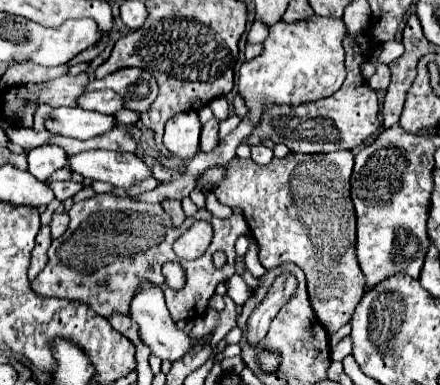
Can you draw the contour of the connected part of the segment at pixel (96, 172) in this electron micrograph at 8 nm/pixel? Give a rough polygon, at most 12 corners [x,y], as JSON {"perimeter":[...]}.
{"perimeter":[[88,150],[70,156],[82,176],[130,190],[152,170],[136,154]]}

